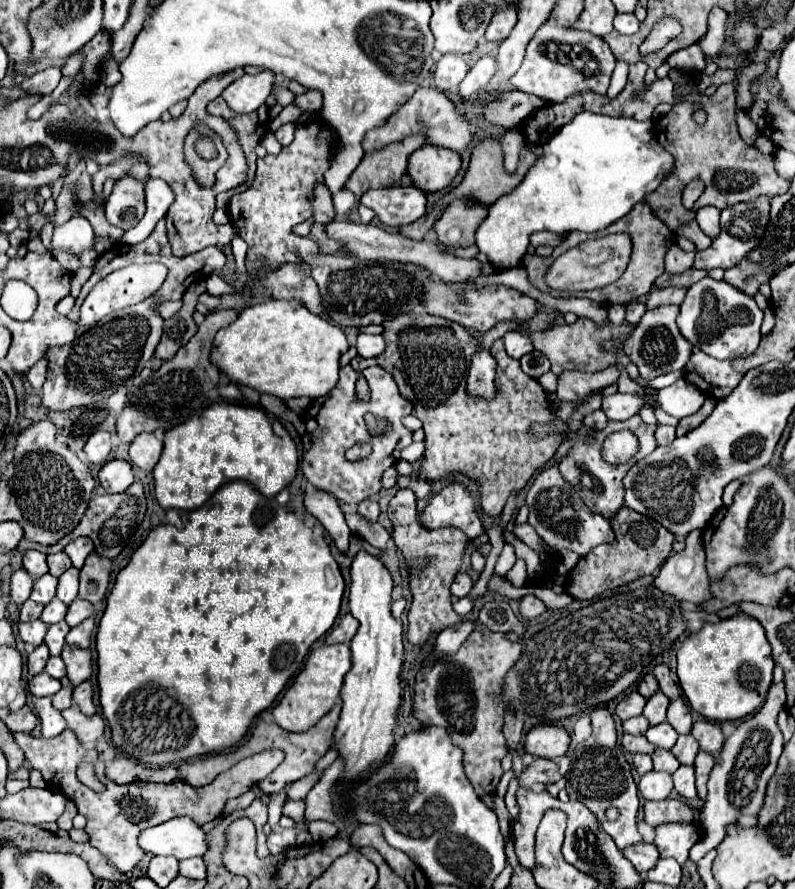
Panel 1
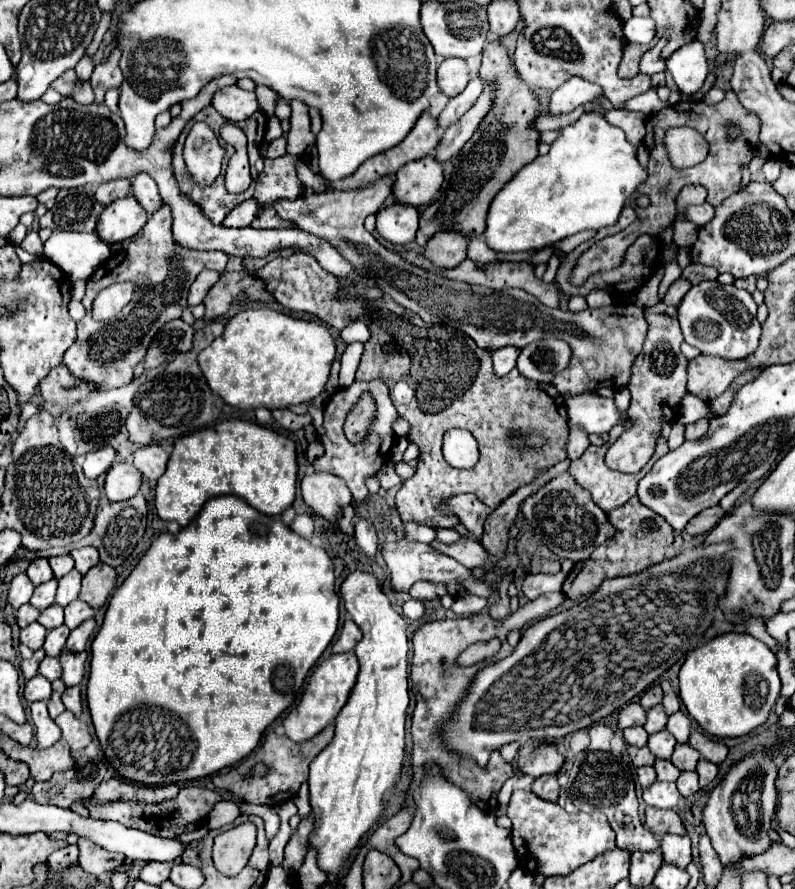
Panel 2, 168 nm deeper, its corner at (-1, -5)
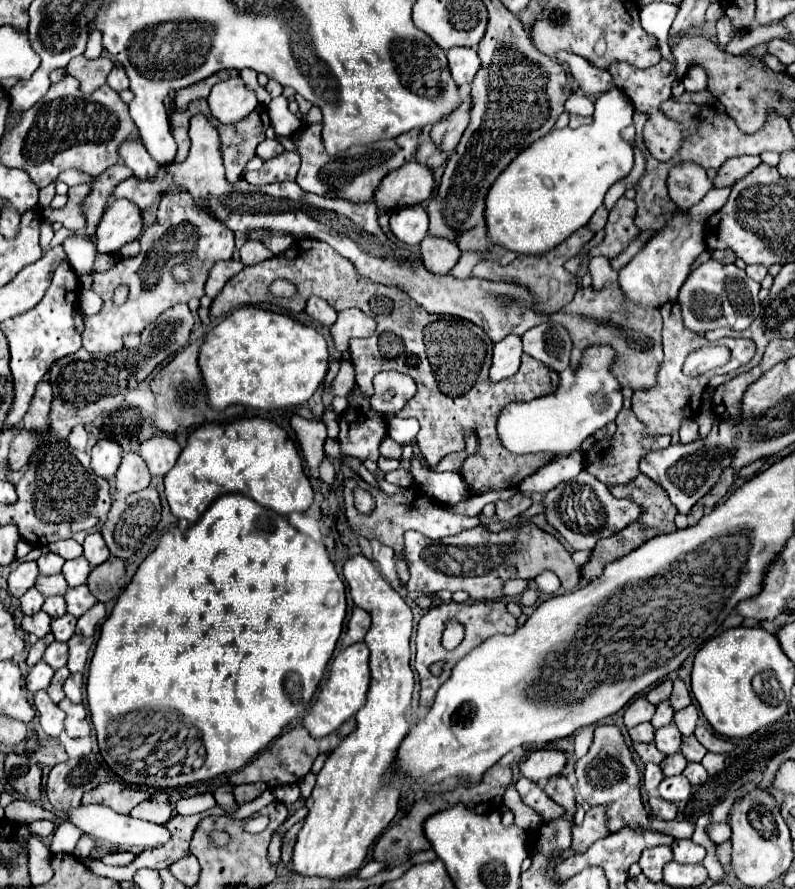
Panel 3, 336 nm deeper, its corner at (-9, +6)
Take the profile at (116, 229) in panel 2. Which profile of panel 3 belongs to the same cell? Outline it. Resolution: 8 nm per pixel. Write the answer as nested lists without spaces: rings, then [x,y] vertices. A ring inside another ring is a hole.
[[[114,201],[102,215],[96,231],[100,253],[118,253],[142,233],[142,213],[130,201]]]

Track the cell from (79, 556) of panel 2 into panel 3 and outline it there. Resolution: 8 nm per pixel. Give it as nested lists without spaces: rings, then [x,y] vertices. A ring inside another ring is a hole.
[[[90,533],[84,541],[84,557],[90,561],[92,567],[104,563],[110,557],[110,551],[100,533]]]

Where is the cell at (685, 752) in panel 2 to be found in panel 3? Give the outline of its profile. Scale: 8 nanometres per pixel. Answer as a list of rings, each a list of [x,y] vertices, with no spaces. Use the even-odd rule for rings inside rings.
[[[690,735],[690,737],[682,737],[682,745],[680,745],[680,753],[688,759],[688,761],[702,761],[702,757],[704,757],[704,753],[702,751],[706,751],[702,745],[700,745],[700,741],[694,737],[694,735]]]

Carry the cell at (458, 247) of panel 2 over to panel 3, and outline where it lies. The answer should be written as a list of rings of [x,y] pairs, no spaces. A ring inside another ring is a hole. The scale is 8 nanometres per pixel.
[[[426,237],[420,243],[420,253],[426,269],[432,269],[436,275],[446,275],[460,259],[458,245],[452,245],[452,241],[444,241],[438,237]]]

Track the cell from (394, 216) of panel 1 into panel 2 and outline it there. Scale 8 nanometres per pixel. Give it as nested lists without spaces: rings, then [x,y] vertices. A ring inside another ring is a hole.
[[[390,204],[376,214],[376,230],[392,244],[408,244],[418,230],[418,210],[410,204]]]

